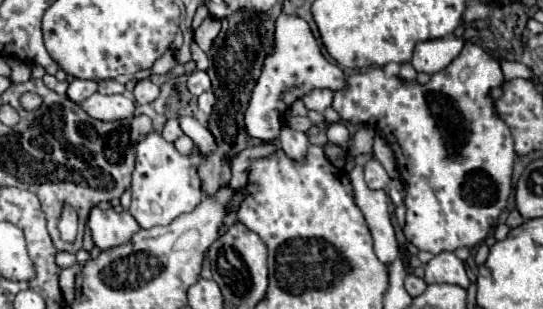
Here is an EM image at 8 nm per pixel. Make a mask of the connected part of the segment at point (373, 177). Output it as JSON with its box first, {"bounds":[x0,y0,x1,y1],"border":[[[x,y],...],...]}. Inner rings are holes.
{"bounds":[365,158,389,190],"border":[[[371,158],[367,164],[365,164],[365,182],[369,188],[377,190],[377,188],[385,188],[389,184],[389,176],[385,172],[385,168],[375,160]]]}

